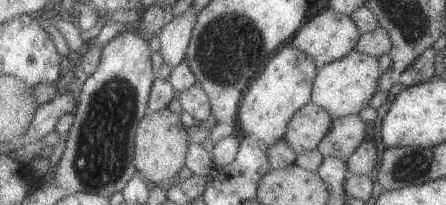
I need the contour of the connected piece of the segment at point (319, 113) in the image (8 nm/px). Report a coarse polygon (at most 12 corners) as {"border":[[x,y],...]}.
{"border":[[312,102],[285,139],[297,154],[319,150],[334,121]]}

